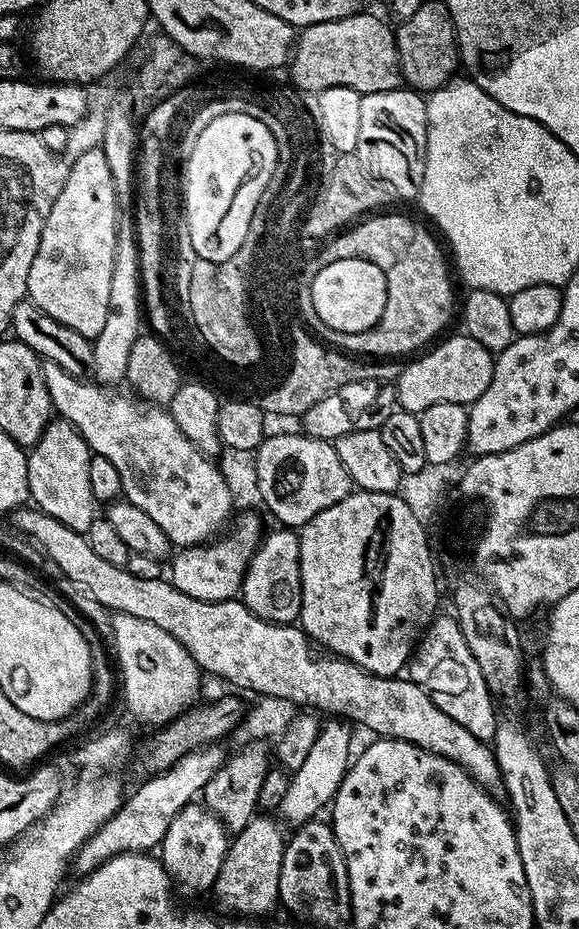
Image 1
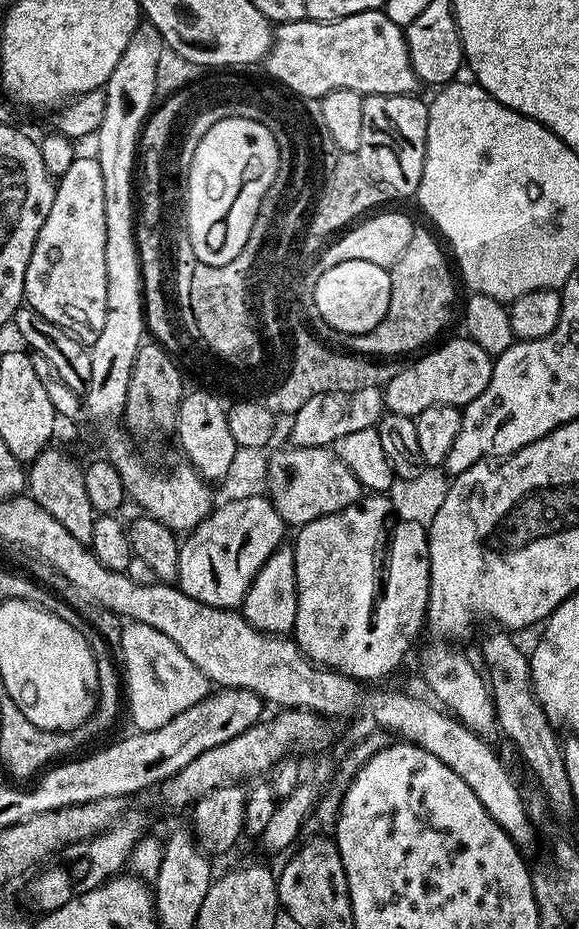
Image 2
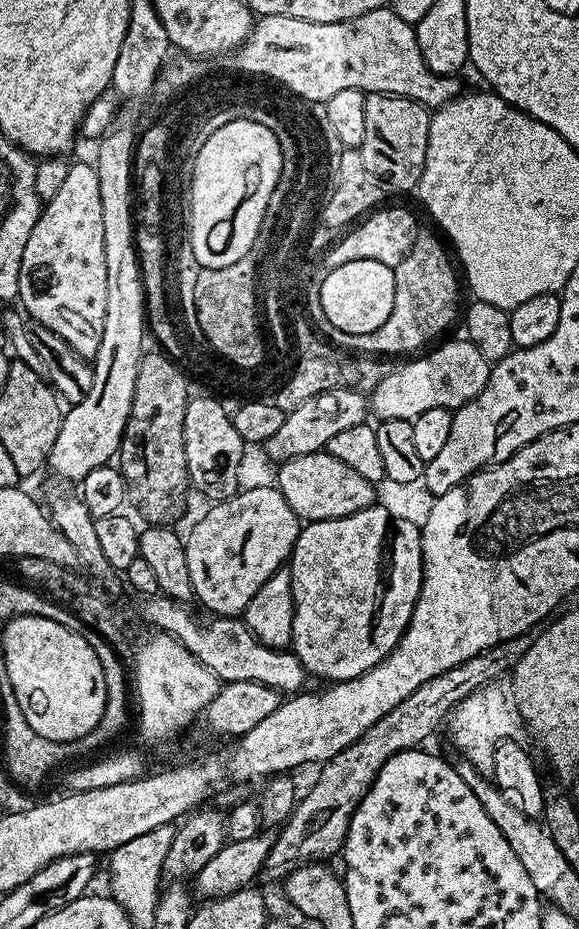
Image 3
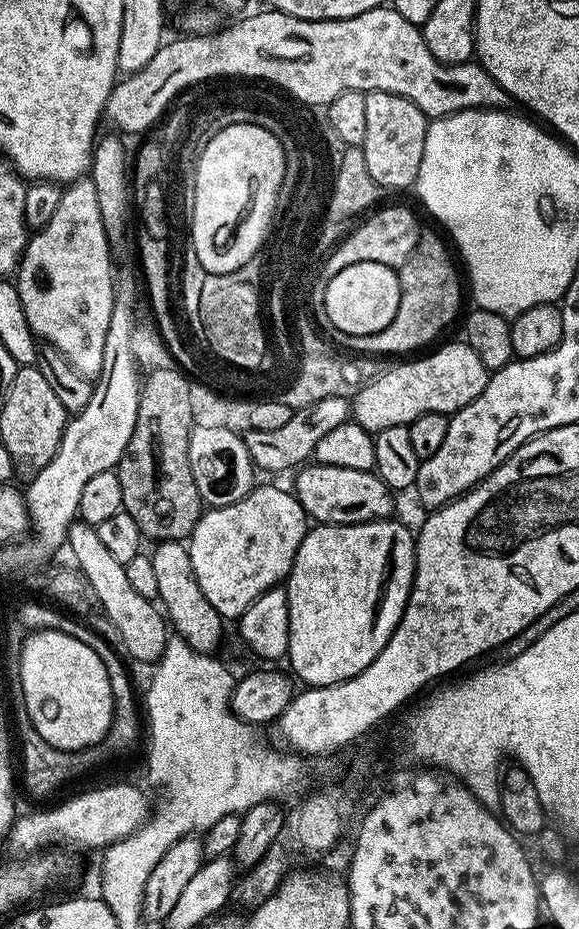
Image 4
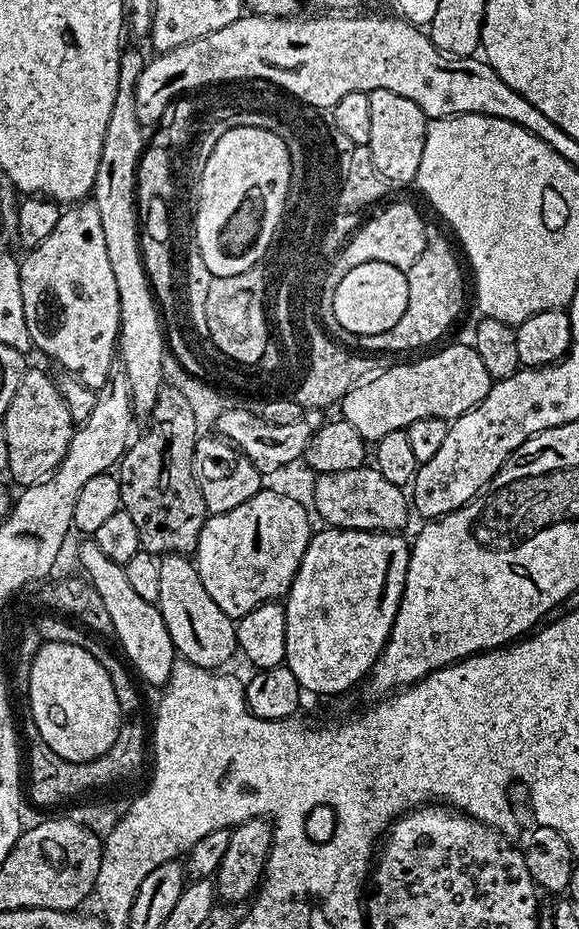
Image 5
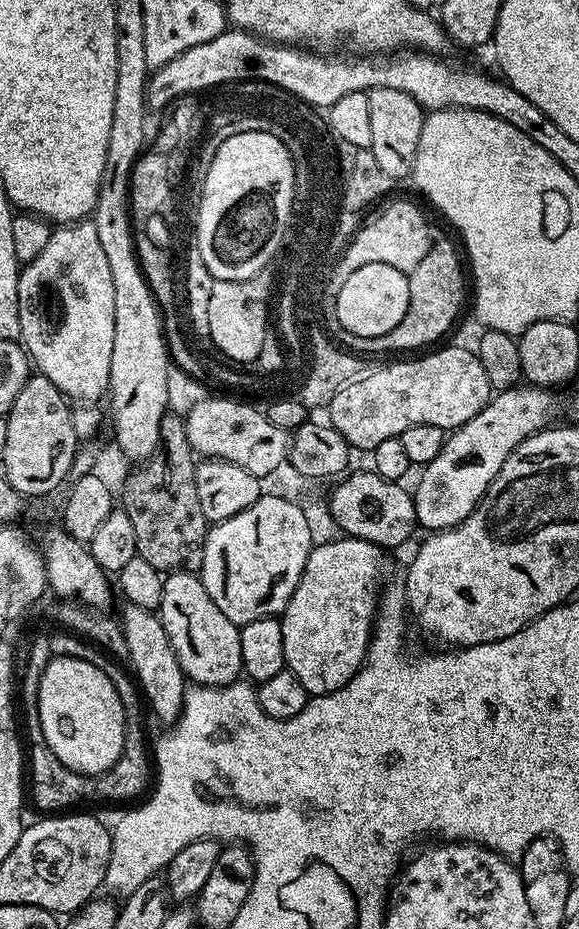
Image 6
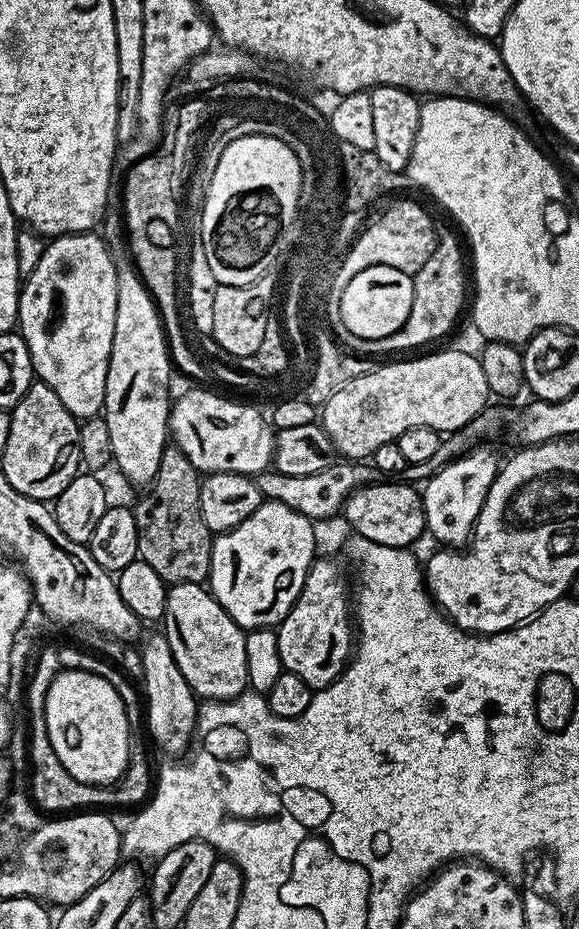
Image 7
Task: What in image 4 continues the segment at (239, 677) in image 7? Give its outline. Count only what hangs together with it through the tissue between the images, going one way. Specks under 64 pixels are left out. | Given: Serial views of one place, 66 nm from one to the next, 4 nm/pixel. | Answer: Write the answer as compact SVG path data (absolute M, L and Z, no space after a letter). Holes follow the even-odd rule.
M162 540L153 548L156 549L151 549L150 555L158 578L158 600L166 613L167 623L174 629L175 635L195 652L215 653L224 636L226 620L218 614L218 610L214 610L214 606L210 606L206 594L202 594L202 586L198 586L194 578L194 566L187 547L178 540Z

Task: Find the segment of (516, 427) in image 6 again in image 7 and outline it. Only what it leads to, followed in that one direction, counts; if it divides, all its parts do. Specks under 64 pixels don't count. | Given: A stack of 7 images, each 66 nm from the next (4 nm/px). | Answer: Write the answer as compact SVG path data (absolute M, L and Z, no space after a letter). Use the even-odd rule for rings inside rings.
M476 446L464 455L452 459L448 464L423 481L422 506L427 535L433 536L440 546L464 546L472 538L482 502L494 482L498 471L498 459L488 446Z

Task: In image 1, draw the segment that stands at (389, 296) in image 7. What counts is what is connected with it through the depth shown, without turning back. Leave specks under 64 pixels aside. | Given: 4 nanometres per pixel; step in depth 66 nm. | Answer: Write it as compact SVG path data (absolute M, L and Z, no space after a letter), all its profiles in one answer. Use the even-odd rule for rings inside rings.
M346 258L342 262L330 262L318 271L312 283L312 300L322 322L334 330L364 332L382 318L386 306L385 269L358 258Z

